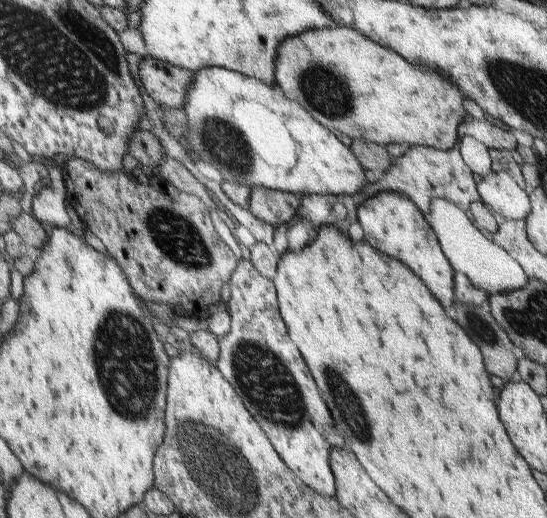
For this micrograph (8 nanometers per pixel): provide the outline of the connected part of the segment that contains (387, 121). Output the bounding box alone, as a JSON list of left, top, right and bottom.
[274,24,466,150]

